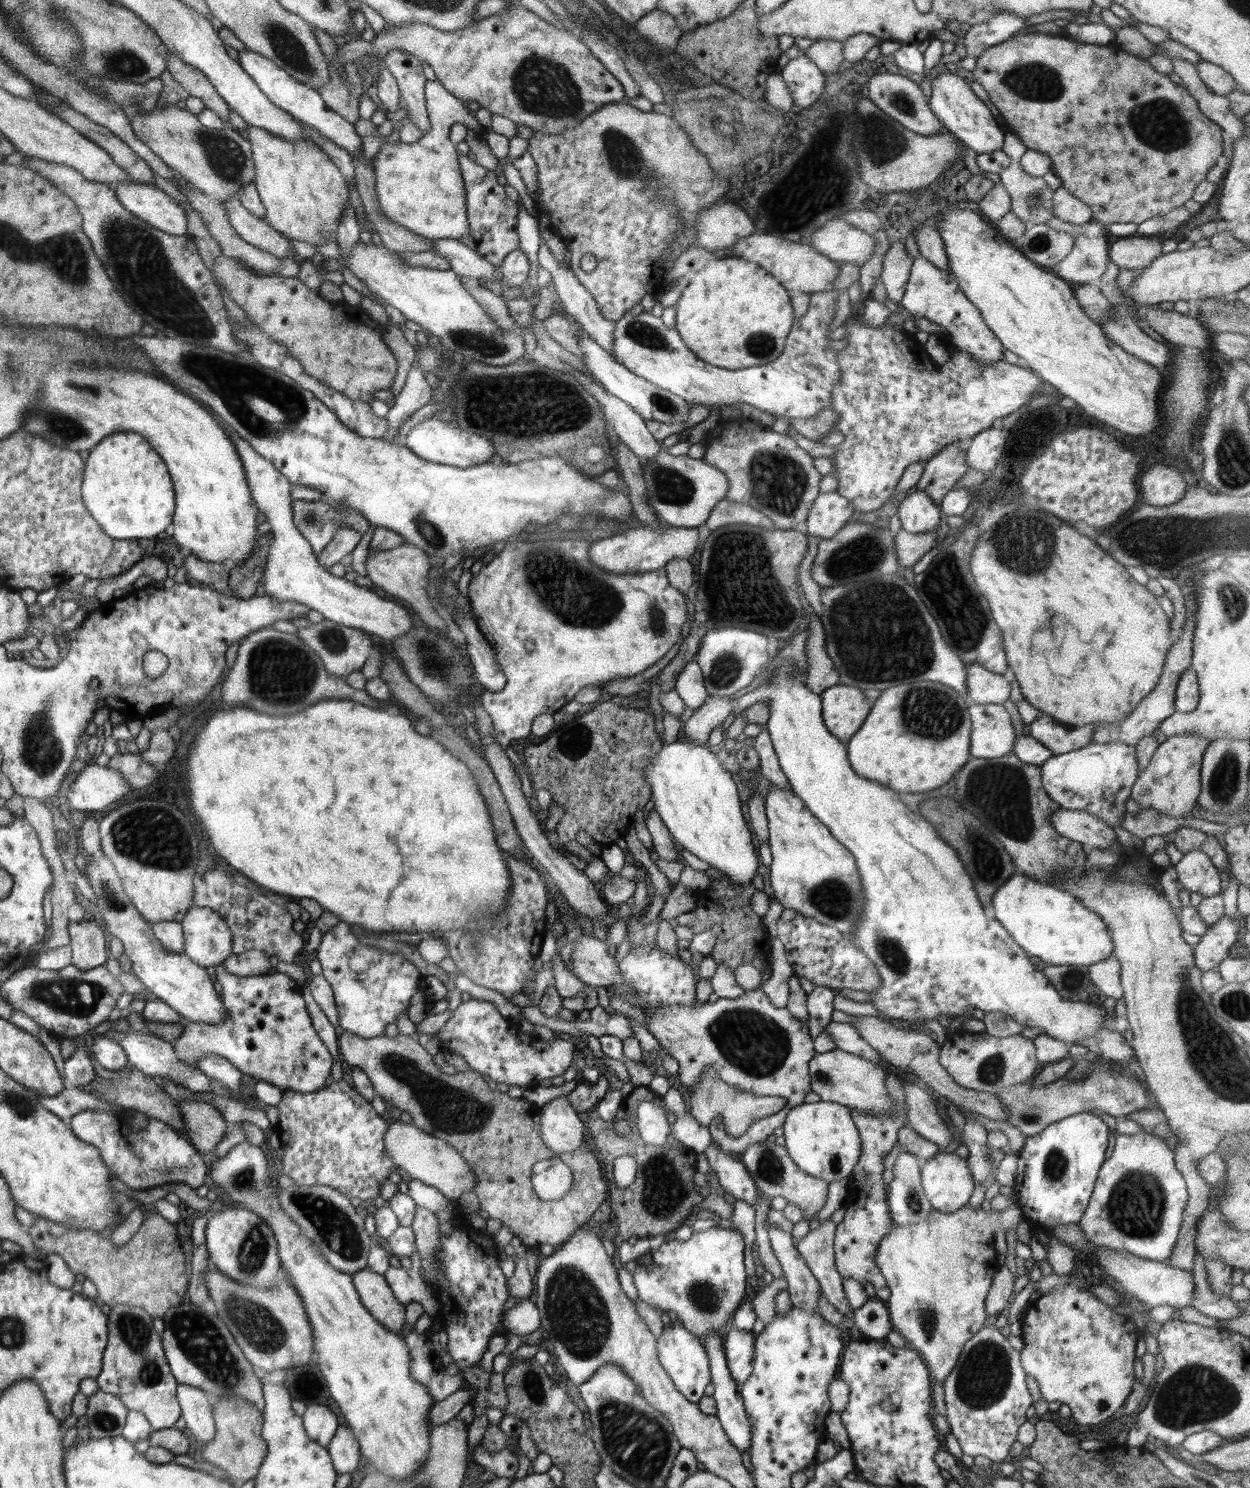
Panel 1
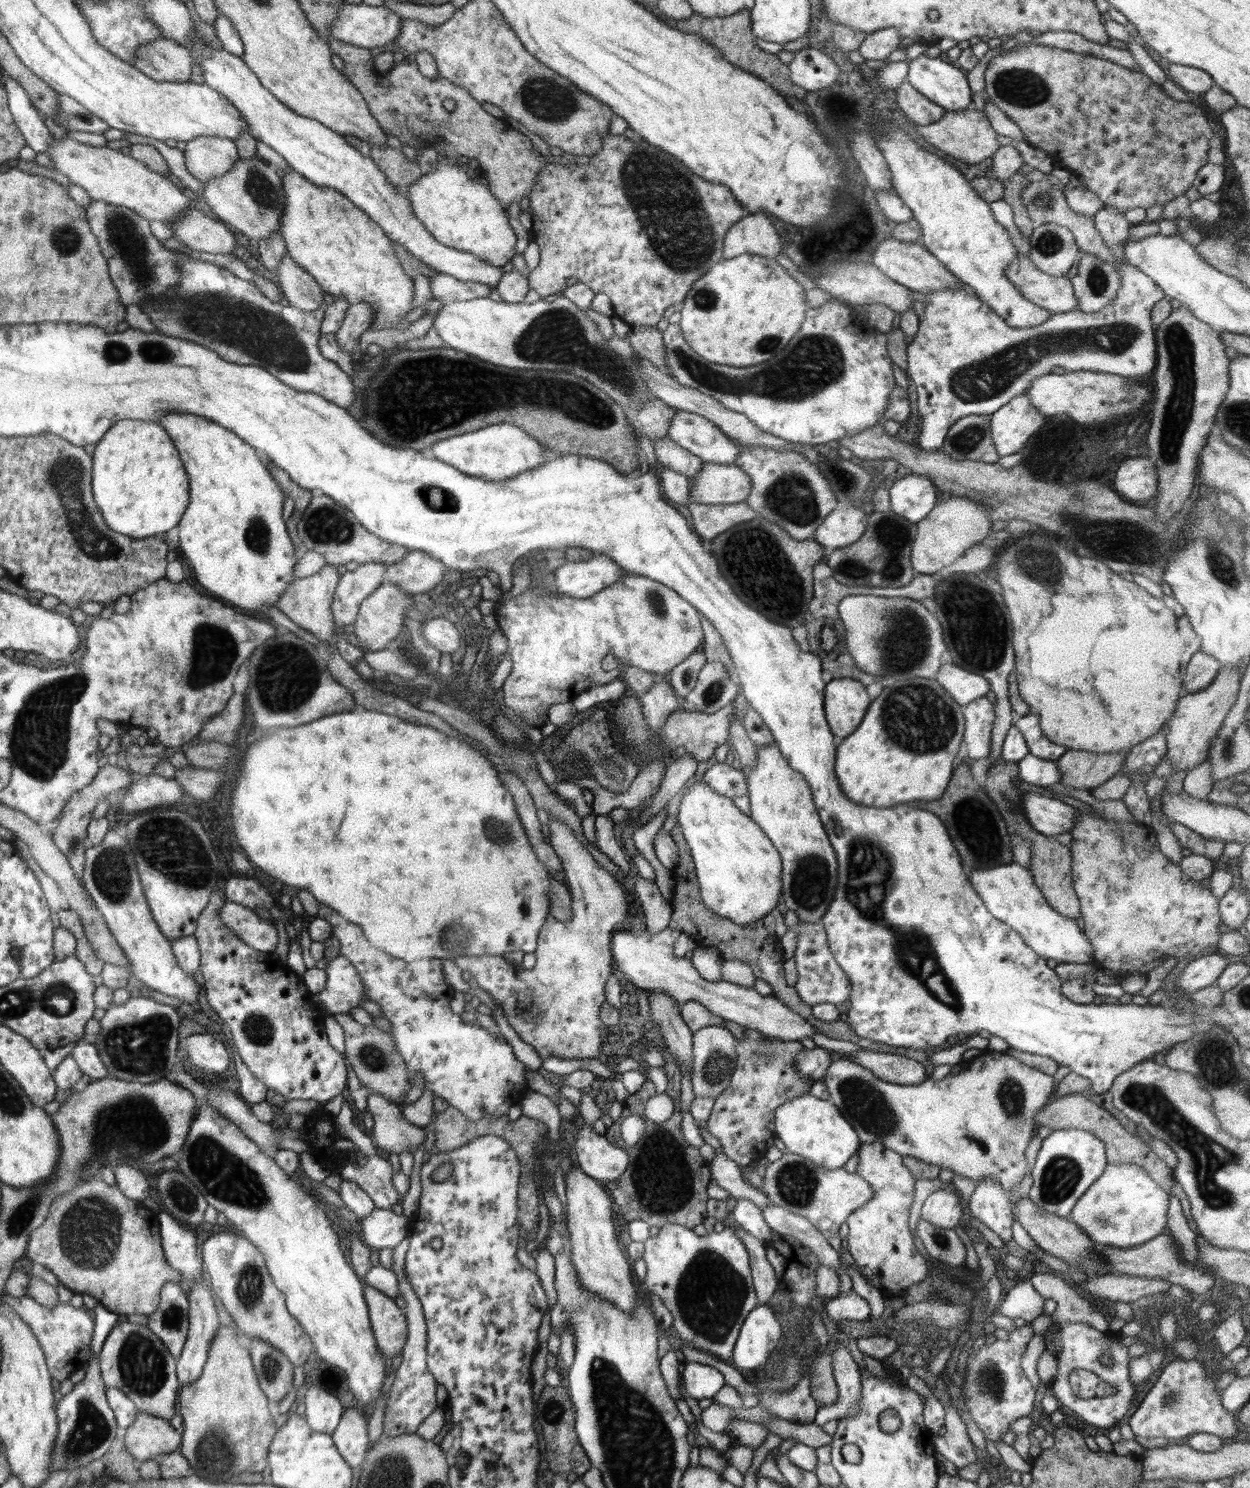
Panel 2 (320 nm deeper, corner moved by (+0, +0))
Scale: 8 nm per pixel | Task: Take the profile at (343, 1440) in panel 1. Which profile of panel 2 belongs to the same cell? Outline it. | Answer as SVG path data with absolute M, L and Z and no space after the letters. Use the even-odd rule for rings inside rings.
M348 1408L343 1411L338 1426L331 1434L338 1452L354 1470L363 1463L371 1444L367 1423L364 1414L354 1408Z

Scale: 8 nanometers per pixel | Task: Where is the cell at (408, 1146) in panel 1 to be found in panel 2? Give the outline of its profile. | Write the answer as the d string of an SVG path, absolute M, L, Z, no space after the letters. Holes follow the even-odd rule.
M371 1091L367 1098L366 1110L374 1121L370 1134L376 1148L383 1155L408 1151L414 1153L426 1139L423 1127L408 1122L401 1111L401 1104L389 1101L381 1094Z

